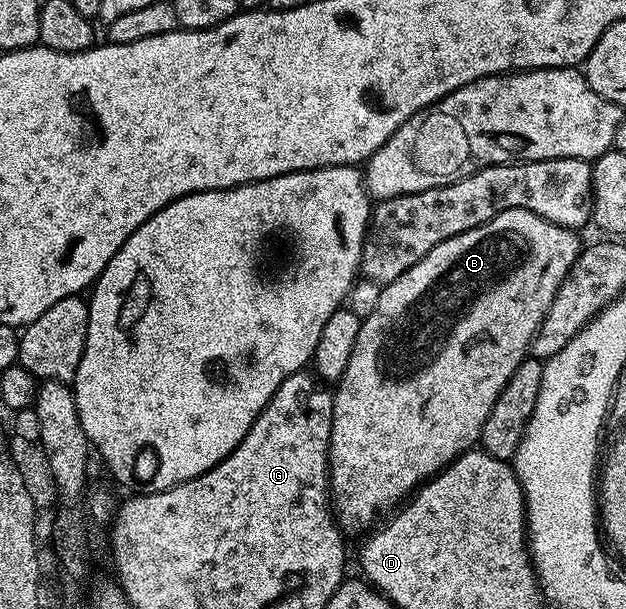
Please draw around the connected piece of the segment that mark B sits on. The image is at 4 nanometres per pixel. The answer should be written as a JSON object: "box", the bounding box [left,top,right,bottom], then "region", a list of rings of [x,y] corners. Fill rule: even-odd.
{"box":[329,208,583,533],"region":[[[508,208],[483,226],[475,226],[463,234],[455,234],[455,238],[447,238],[439,242],[439,246],[435,246],[435,250],[419,258],[419,262],[415,262],[411,270],[399,274],[395,282],[382,287],[375,310],[371,310],[371,314],[367,314],[367,318],[362,320],[359,326],[359,338],[355,338],[351,359],[347,361],[347,370],[343,370],[343,374],[335,381],[335,387],[332,389],[333,421],[329,439],[329,495],[337,526],[342,533],[361,531],[364,533],[372,529],[382,519],[381,512],[392,513],[425,481],[442,472],[455,458],[478,447],[483,422],[487,422],[487,414],[491,414],[491,406],[495,406],[511,374],[515,374],[517,367],[529,356],[529,347],[535,338],[538,326],[543,322],[555,294],[561,288],[561,283],[565,281],[571,266],[581,253],[583,240],[577,236],[580,235],[574,229],[564,228],[555,222],[547,222],[547,218],[539,218],[539,214],[531,210]]]}

